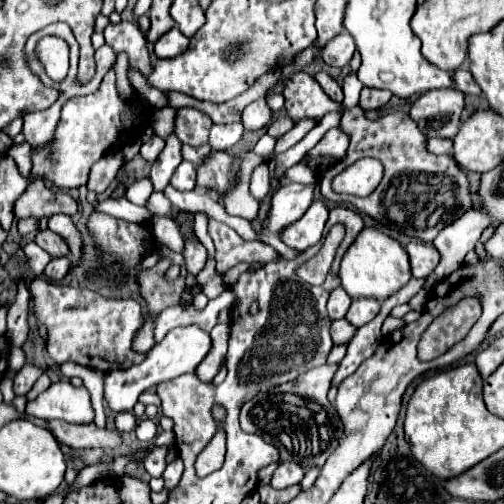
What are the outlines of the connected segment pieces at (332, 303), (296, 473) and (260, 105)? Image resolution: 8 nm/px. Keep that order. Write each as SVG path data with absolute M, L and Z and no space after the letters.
M336 287L332 293L330 293L330 299L328 299L328 317L334 321L334 319L342 319L350 307L352 299L348 297L348 293L342 289L342 287Z
M282 461L280 467L276 469L274 477L272 477L272 487L274 489L286 489L292 485L298 485L304 477L304 469L294 463L294 461Z
M258 99L258 101L250 103L250 105L242 111L242 125L244 125L244 129L248 129L248 131L262 129L264 125L268 125L270 117L272 117L272 111L268 109L266 101L264 101L264 99Z

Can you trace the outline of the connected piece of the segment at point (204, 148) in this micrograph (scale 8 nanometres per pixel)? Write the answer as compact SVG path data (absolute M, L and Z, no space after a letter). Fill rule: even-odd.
M184 145L182 147L182 155L186 161L194 163L194 165L200 165L200 161L208 159L208 155L212 153L212 147L210 145L200 145L200 147L190 147L190 145Z

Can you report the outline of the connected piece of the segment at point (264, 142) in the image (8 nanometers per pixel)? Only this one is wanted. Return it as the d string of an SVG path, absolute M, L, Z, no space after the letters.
M262 135L254 147L254 153L262 155L262 159L268 159L274 153L274 143L276 143L276 139L272 139L270 135Z

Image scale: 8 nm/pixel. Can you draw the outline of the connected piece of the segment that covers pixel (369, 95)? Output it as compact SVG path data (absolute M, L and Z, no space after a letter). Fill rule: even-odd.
M364 87L360 93L360 107L362 109L380 109L382 105L388 103L390 97L392 97L392 93L388 93L386 89Z

